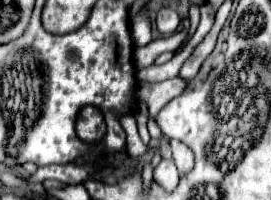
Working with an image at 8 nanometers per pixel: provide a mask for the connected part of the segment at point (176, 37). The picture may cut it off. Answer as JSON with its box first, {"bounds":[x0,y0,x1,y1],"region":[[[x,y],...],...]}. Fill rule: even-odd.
{"bounds":[134,33,184,67],"region":[[[174,33],[174,35],[170,35],[170,37],[154,39],[154,41],[150,41],[150,43],[144,45],[144,47],[136,47],[136,53],[134,53],[134,63],[136,63],[136,67],[150,67],[160,53],[170,51],[170,49],[174,51],[174,49],[180,45],[182,37],[184,37],[182,33]]]}

